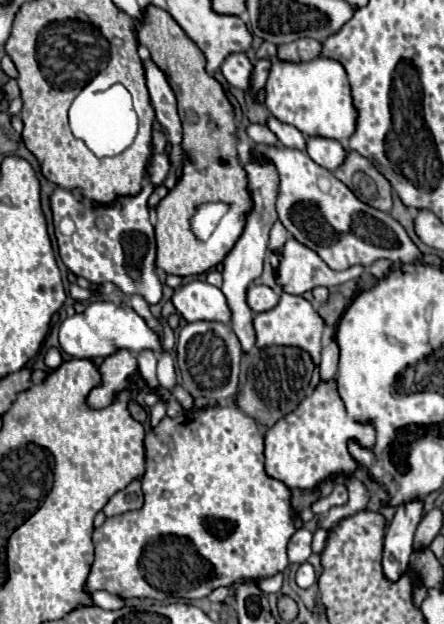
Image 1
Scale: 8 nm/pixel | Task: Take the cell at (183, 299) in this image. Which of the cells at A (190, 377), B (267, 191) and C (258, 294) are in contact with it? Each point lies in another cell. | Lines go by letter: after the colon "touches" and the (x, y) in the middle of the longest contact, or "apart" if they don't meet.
A: touches (210, 320)
B: touches (227, 304)
C: apart

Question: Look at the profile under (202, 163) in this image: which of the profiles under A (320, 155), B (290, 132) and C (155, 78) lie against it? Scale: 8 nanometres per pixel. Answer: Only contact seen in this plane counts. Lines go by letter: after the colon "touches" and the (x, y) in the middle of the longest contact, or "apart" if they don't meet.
A: apart
B: apart
C: touches (176, 106)

